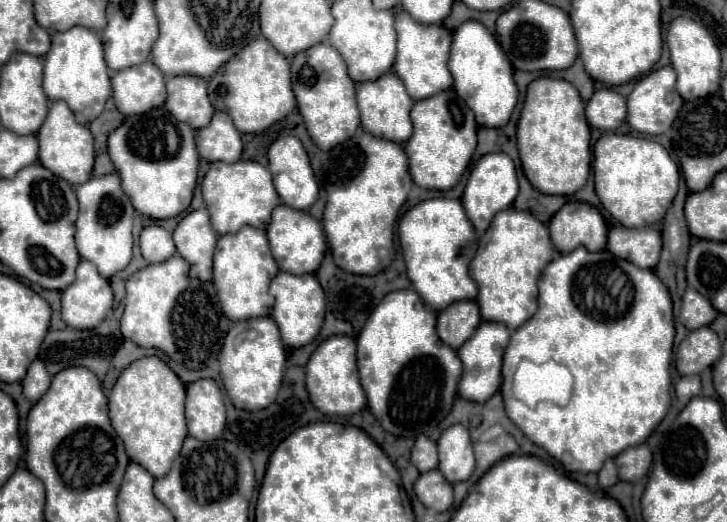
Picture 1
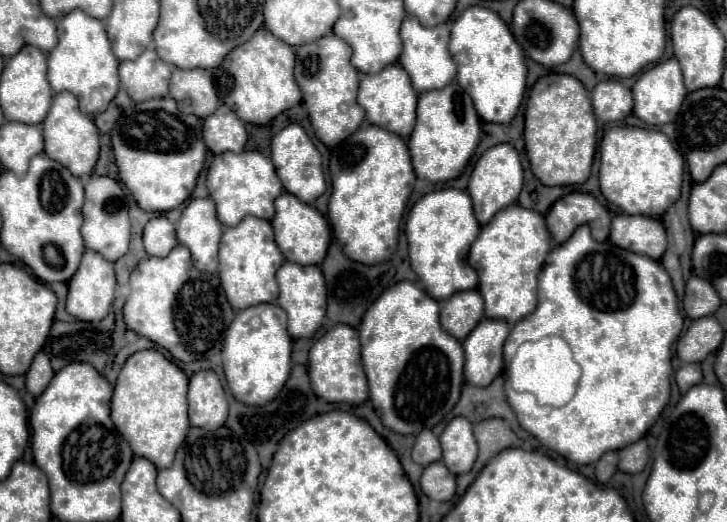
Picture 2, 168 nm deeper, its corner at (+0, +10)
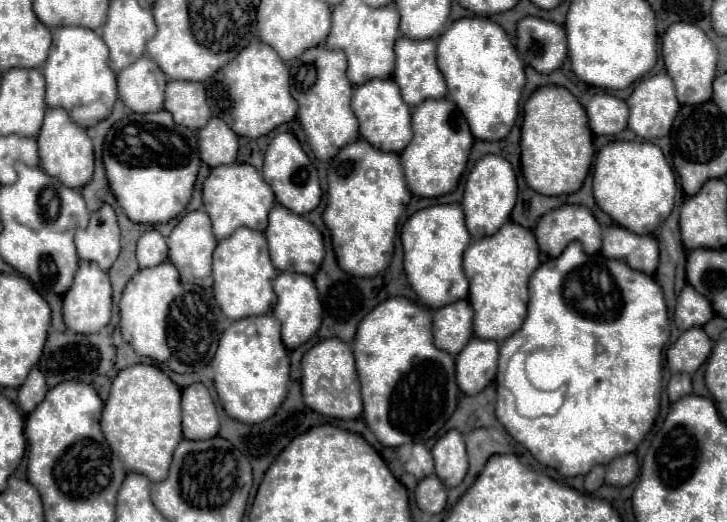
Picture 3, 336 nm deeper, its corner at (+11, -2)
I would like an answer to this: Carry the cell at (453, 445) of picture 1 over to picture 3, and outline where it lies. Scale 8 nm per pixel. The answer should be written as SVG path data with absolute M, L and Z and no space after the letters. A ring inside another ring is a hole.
M450 430L438 440L432 448L432 456L436 462L436 476L440 476L448 488L454 488L464 480L468 470L468 456L462 434L458 430Z

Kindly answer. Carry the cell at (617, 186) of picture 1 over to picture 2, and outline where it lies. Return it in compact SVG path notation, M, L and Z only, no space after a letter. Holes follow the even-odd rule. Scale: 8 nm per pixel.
M613 128L603 136L599 152L601 192L625 214L659 218L679 198L683 182L683 158L663 132L647 128Z

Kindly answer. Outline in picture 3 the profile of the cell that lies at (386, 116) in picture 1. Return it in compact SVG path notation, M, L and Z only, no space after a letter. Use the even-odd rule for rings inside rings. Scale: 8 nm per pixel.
M392 78L386 80L370 80L368 84L356 86L352 98L352 110L360 122L360 138L370 142L374 148L384 152L400 154L412 140L412 124L410 124L410 108L404 104L400 96L400 88Z

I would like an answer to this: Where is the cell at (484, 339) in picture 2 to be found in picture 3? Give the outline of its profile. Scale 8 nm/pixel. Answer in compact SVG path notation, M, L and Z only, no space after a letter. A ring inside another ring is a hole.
M472 338L456 356L456 380L464 394L482 392L496 376L498 342Z

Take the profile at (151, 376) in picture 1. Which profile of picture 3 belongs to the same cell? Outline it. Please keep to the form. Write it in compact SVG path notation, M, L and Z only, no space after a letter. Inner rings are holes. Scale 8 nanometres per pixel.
M152 364L124 368L112 382L100 426L112 452L124 460L122 464L128 472L144 474L152 482L168 478L172 452L182 440L180 392L182 390Z

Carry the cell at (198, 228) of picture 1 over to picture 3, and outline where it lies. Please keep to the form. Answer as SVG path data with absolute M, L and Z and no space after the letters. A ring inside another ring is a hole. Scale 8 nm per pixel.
M204 210L188 212L168 236L170 262L178 268L180 280L202 286L202 288L212 286L212 252L214 252L214 248L216 248L216 238L212 234L210 216Z

